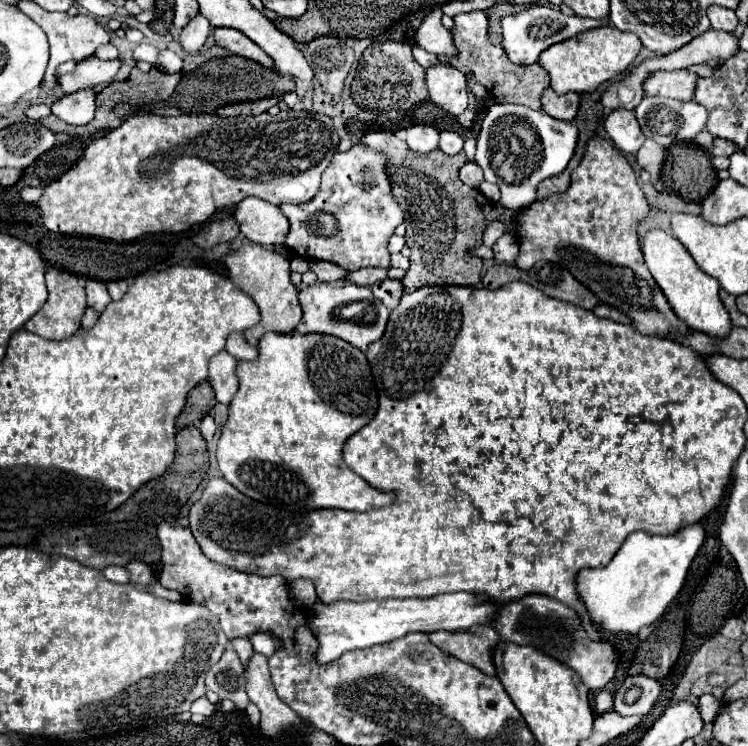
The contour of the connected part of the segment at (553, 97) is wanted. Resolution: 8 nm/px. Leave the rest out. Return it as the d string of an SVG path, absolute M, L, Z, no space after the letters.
M546 87L540 95L542 109L560 121L572 121L576 111L578 111L578 93L566 93L566 95L556 95L552 87Z

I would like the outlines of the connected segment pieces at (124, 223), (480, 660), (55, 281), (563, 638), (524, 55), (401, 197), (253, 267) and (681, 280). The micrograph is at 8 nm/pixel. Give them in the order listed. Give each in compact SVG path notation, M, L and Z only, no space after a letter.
M280 111L276 117L262 113L256 117L218 117L216 113L200 113L200 115L178 115L178 117L158 117L158 115L144 115L144 117L130 117L126 119L118 129L110 131L108 135L92 141L88 149L84 151L82 159L66 171L60 179L50 183L44 189L44 195L38 201L40 215L44 221L44 227L54 231L54 233L68 233L68 235L88 235L88 237L102 237L102 239L112 239L112 241L134 241L142 235L148 233L182 233L188 231L192 225L204 223L216 209L228 207L228 205L238 205L246 197L260 197L264 201L270 201L274 205L282 203L300 203L308 201L316 195L320 187L320 177L324 169L328 167L332 155L338 149L338 133L334 129L334 123L328 115L318 115L318 113L308 113L308 111Z
M490 625L470 627L468 631L434 631L428 633L430 641L454 655L456 659L474 665L482 673L494 675L494 663L492 663L492 649L500 641L500 635Z
M54 267L50 271L46 271L48 301L42 305L42 309L34 317L28 319L28 323L24 327L30 333L36 333L44 339L54 339L54 341L60 341L60 339L74 335L80 329L80 319L82 319L82 313L87 307L84 279L84 276L60 271Z
M540 593L524 595L512 603L500 607L500 615L494 621L496 629L500 631L502 639L518 643L518 645L532 645L542 653L566 663L570 669L580 673L584 685L592 691L604 689L616 673L616 651L610 643L594 643L586 637L580 617L568 605L550 599Z
M534 5L526 11L520 11L516 15L508 15L502 19L502 35L504 35L504 41L502 41L502 47L508 55L508 59L516 65L530 65L530 63L536 63L542 55L542 51L546 51L550 45L554 43L560 43L564 39L570 39L574 35L578 35L580 31L586 31L586 29L592 29L600 23L592 21L592 19L580 19L576 15L572 17L566 17L562 15L558 9L550 9L550 7L540 7L540 5Z
M378 131L368 133L362 143L366 147L386 151L390 157L388 173L392 175L392 195L400 207L404 207L404 223L406 223L406 245L410 247L410 269L406 271L406 277L402 279L404 289L416 291L420 287L432 287L432 285L462 285L462 287L474 287L480 285L482 279L482 259L476 255L476 249L482 245L482 231L484 227L498 219L494 207L490 213L488 199L476 189L464 185L458 177L458 171L464 163L468 163L468 157L464 151L450 157L444 155L440 149L430 151L428 155L420 155L412 151L400 137L396 137L392 131Z
M242 245L240 249L236 249L234 253L224 257L224 263L230 271L230 279L232 283L244 291L246 295L252 297L252 301L258 305L262 321L244 331L246 339L250 345L258 347L258 341L262 335L266 335L268 331L276 331L276 333L292 333L296 329L296 325L302 321L302 307L298 303L298 291L290 281L290 261L274 251L268 251L262 245Z
M652 229L642 239L642 253L644 253L646 267L650 269L652 277L656 279L658 287L666 295L666 299L672 305L678 319L682 319L692 331L700 331L700 333L706 333L716 339L728 337L728 333L732 329L732 319L720 301L720 295L718 295L720 283L714 277L706 275L694 263L690 253L682 247L682 243L676 237L668 235L660 229Z

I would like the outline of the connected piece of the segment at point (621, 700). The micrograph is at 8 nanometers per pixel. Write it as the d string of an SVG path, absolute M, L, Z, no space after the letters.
M630 675L614 693L614 711L620 715L646 715L658 701L660 681L646 675Z

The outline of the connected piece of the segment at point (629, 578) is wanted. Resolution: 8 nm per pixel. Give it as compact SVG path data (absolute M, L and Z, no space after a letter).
M700 523L670 537L656 537L644 531L632 533L614 559L600 569L582 569L576 575L578 601L584 605L594 627L608 633L638 635L646 625L656 623L672 599L682 591L692 559L704 543Z

